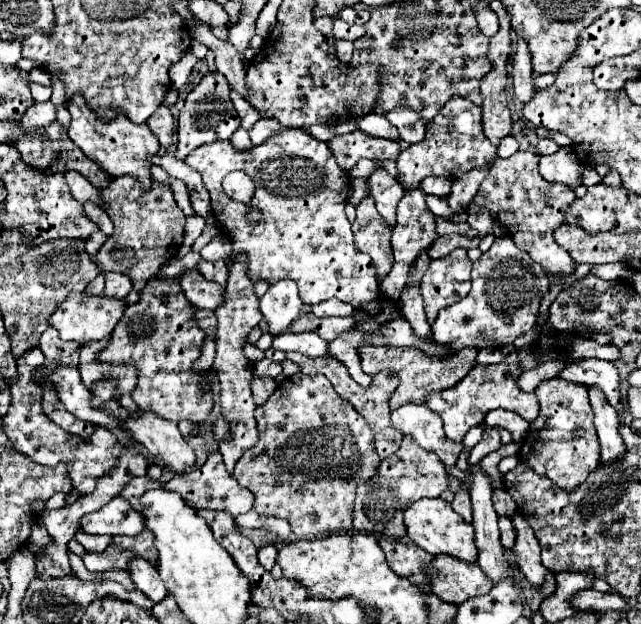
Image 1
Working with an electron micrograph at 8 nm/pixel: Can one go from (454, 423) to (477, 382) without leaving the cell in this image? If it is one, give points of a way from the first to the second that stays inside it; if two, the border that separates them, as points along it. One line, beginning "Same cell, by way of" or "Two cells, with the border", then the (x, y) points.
Same cell, by way of (463, 400)

